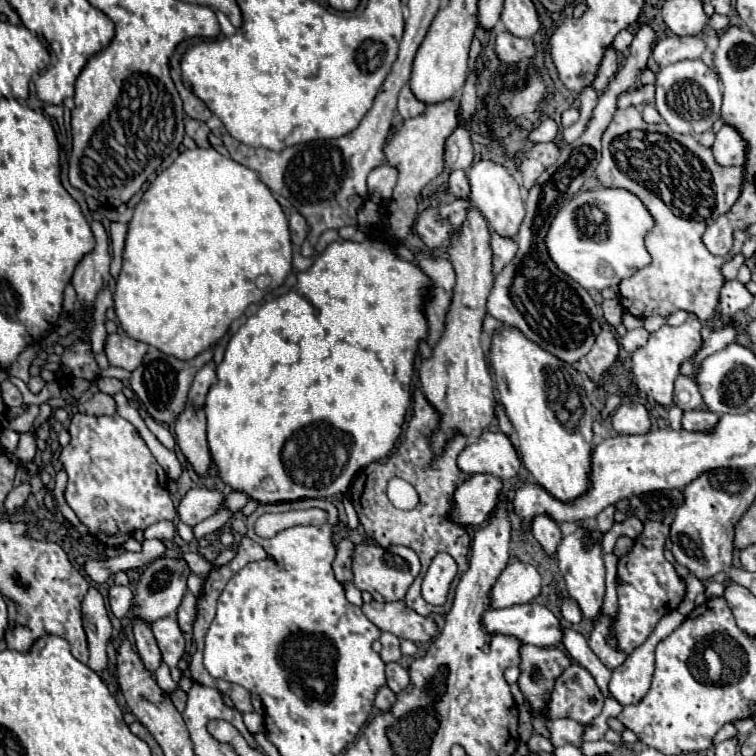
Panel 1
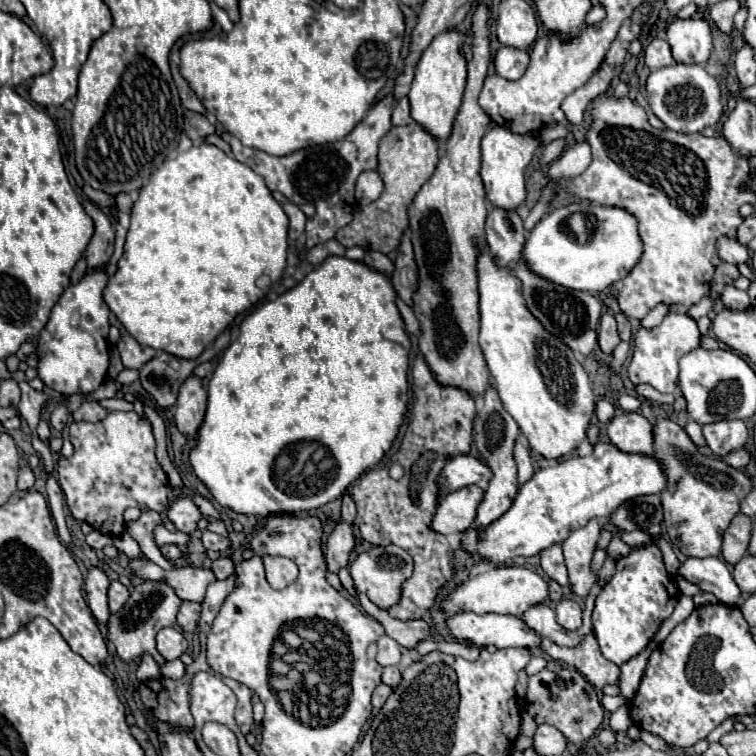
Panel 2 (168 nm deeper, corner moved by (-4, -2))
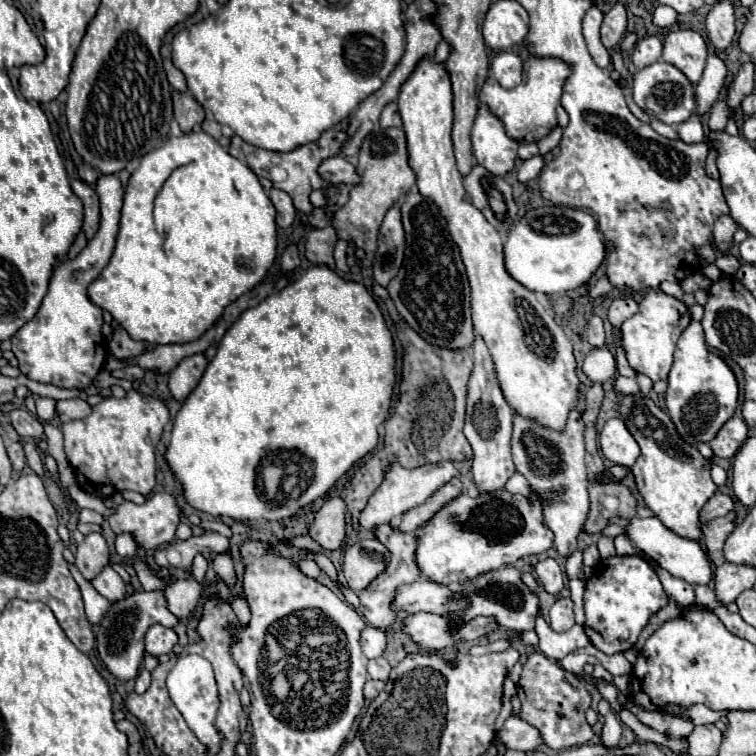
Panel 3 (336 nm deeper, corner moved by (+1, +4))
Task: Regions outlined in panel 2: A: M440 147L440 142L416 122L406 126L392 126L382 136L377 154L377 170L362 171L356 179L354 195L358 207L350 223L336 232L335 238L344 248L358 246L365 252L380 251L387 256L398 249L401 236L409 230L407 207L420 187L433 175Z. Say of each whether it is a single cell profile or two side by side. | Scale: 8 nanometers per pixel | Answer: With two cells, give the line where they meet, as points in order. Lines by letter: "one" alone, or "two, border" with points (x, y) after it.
A: two, border (377, 170), (378, 177), (382, 181), (381, 193), (369, 203), (358, 205)

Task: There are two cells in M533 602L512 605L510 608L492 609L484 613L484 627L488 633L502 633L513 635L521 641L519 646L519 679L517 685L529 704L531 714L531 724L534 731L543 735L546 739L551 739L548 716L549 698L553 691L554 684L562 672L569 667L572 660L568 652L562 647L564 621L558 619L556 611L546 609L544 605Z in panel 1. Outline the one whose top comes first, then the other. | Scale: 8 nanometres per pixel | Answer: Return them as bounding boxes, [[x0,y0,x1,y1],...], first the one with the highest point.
[[484,601,564,646],[517,642,572,740]]

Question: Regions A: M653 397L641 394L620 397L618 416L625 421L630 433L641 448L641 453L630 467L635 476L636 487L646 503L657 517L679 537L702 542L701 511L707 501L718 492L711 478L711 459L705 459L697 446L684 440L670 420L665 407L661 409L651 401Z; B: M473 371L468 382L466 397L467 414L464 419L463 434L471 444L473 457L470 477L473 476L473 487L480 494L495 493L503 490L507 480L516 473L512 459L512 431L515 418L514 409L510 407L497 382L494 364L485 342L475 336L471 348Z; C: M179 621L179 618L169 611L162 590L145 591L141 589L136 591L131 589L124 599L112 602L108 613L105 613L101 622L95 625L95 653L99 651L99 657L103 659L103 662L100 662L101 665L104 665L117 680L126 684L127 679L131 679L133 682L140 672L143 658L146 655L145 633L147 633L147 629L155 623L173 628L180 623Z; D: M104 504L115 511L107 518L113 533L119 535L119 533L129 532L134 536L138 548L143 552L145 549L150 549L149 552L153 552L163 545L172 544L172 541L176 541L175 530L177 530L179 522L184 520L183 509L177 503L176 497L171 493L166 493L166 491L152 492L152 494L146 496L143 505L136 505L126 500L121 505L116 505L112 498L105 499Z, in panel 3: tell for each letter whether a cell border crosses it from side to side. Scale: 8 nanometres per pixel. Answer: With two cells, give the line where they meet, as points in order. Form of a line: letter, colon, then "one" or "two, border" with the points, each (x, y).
A: one
B: one
C: one
D: one

